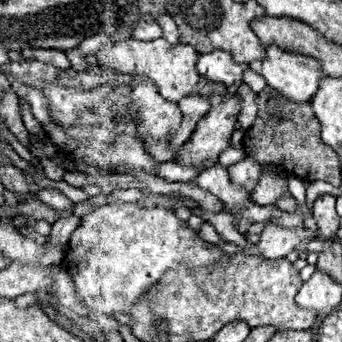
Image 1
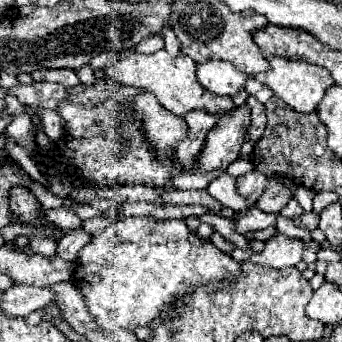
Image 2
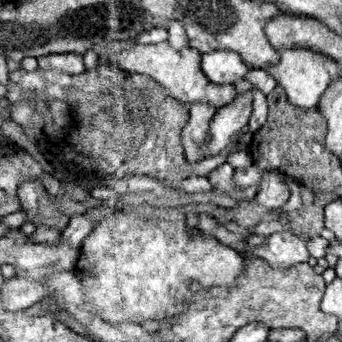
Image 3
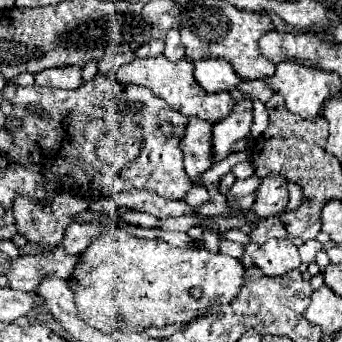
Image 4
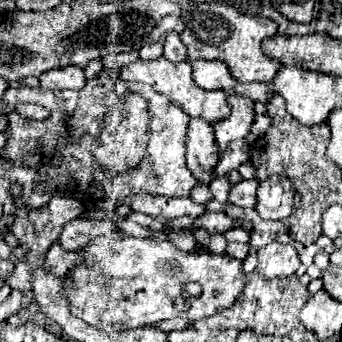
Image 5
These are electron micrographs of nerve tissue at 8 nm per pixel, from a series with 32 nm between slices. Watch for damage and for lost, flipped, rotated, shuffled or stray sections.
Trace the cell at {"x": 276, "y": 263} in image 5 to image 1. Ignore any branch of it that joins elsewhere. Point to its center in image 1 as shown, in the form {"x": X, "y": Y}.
{"x": 277, "y": 240}

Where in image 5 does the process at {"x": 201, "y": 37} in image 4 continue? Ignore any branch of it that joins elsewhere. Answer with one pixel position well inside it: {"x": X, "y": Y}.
{"x": 213, "y": 32}

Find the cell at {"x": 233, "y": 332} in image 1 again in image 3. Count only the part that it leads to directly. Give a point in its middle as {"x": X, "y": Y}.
{"x": 251, "y": 336}

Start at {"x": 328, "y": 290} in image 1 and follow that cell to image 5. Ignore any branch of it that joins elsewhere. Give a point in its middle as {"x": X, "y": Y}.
{"x": 326, "y": 316}

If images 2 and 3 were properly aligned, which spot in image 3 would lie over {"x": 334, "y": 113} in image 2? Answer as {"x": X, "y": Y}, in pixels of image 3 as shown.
{"x": 334, "y": 107}

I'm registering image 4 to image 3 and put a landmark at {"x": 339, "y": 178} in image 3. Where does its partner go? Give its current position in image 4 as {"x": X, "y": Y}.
{"x": 339, "y": 179}

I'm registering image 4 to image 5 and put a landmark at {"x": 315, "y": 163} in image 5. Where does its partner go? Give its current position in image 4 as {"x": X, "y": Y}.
{"x": 313, "y": 156}

